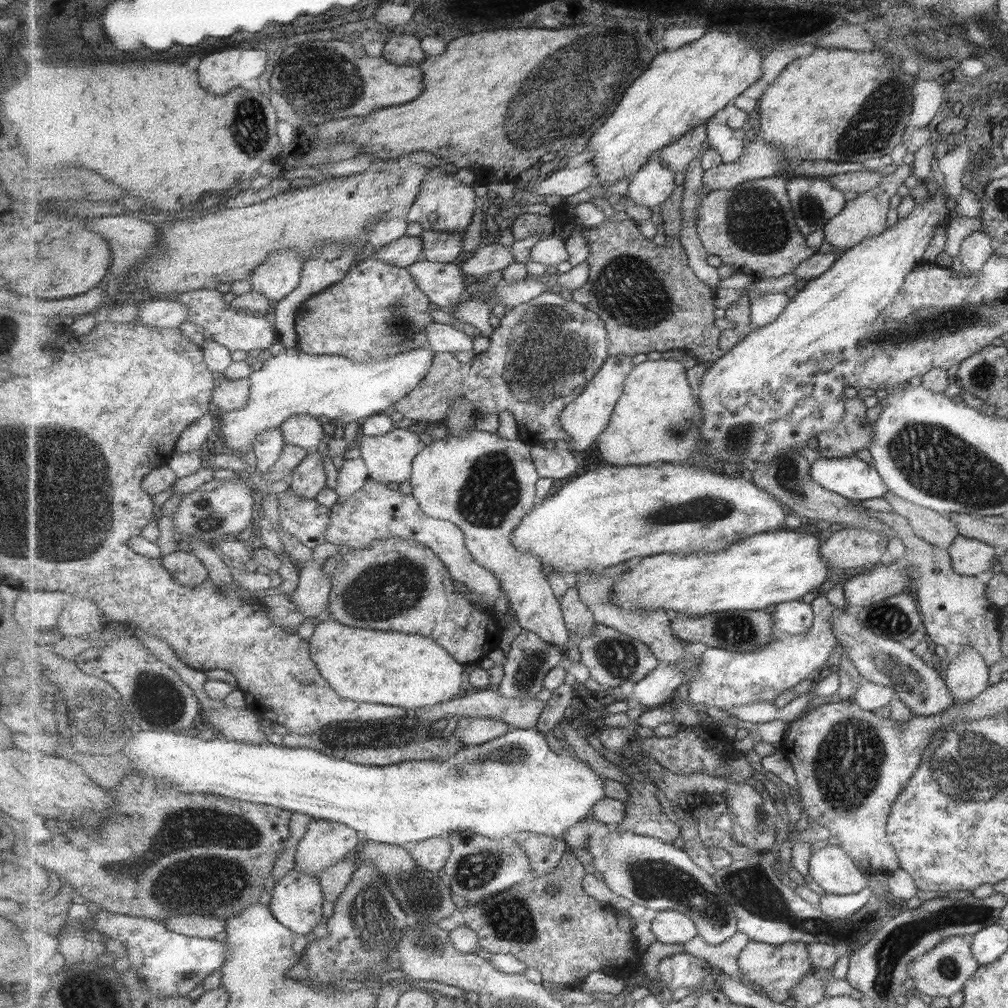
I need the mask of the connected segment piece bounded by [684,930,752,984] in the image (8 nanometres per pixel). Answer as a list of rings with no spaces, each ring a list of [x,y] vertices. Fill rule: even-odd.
[[[737,931],[735,936],[727,939],[717,946],[709,944],[699,935],[684,946],[684,952],[710,962],[710,965],[718,972],[730,974],[733,978],[748,984],[749,980],[742,976],[739,968],[740,956],[746,946],[752,941],[748,934]]]

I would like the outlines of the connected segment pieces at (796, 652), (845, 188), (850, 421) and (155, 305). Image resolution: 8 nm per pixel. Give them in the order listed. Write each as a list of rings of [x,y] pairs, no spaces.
[[[825,596],[811,603],[815,611],[815,620],[813,628],[807,634],[795,636],[778,633],[776,640],[757,652],[731,652],[725,648],[707,646],[699,657],[699,675],[689,688],[691,703],[733,710],[736,706],[745,704],[773,702],[784,690],[797,686],[811,672],[819,670],[829,660],[831,651],[837,644],[830,621],[835,608]]]
[[[861,170],[837,174],[823,179],[826,179],[827,183],[831,183],[833,189],[839,190],[841,193],[854,192],[859,196],[866,190],[883,184],[883,181],[886,181],[888,177],[882,176],[877,170]]]
[[[858,397],[846,400],[843,419],[832,430],[822,432],[817,438],[821,458],[847,458],[857,450],[870,446],[874,438],[872,424],[865,421],[865,406]]]
[[[159,297],[159,300],[143,302],[140,308],[138,320],[147,323],[151,329],[171,329],[178,328],[180,324],[189,322],[188,306],[182,302],[177,302],[172,297]]]

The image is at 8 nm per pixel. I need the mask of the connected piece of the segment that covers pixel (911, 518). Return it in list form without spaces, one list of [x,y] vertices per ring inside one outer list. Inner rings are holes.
[[[889,491],[885,492],[882,498],[891,506],[891,512],[902,516],[909,523],[917,538],[947,550],[957,536],[957,529],[947,516],[903,500]]]

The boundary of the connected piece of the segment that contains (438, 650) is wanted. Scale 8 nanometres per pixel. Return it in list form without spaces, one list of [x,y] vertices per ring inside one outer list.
[[[334,619],[325,620],[316,623],[314,633],[309,638],[310,653],[313,657],[315,664],[318,665],[319,671],[327,683],[336,690],[336,692],[343,698],[355,702],[372,703],[372,704],[385,704],[385,706],[397,706],[412,711],[413,709],[423,708],[425,706],[435,706],[435,704],[447,703],[462,695],[461,684],[463,684],[463,677],[467,675],[463,664],[456,661],[451,653],[443,648],[436,640],[432,638],[421,636],[419,634],[407,634],[395,631],[379,631],[365,628],[355,628],[341,624]]]

